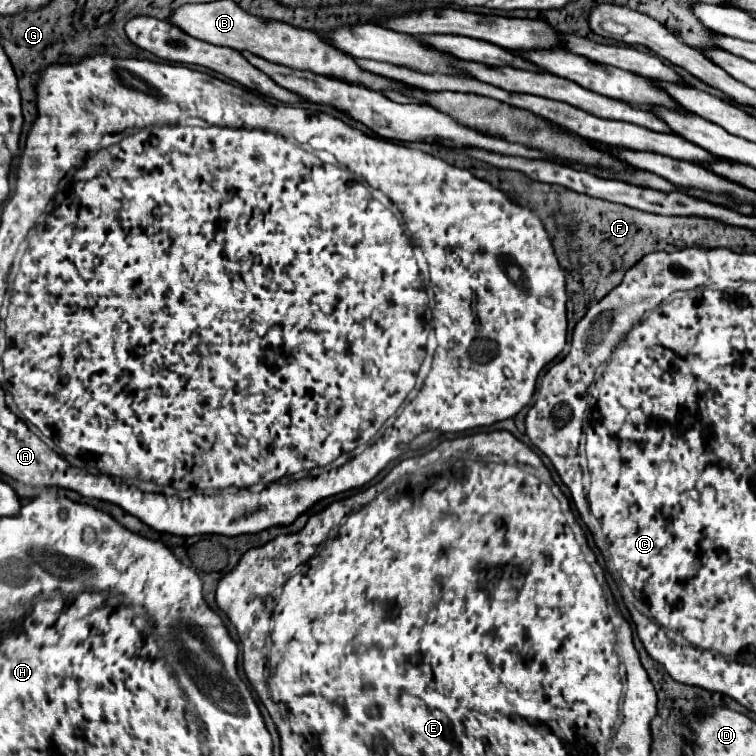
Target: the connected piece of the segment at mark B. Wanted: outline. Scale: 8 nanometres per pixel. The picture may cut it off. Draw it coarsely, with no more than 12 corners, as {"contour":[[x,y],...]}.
{"contour":[[232,1],[182,5],[168,23],[272,63],[398,89],[314,31]]}

